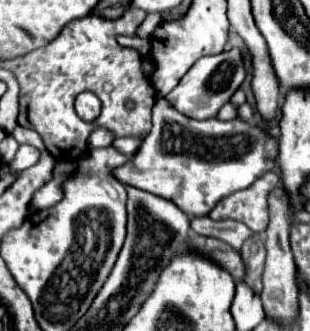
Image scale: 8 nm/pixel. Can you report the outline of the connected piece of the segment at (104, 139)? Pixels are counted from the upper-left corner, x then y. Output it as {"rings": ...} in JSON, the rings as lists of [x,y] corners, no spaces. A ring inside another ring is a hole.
{"rings":[[[99,127],[99,129],[95,129],[89,136],[88,145],[93,148],[104,148],[110,146],[113,139],[115,139],[115,137],[109,135],[107,129]]]}

